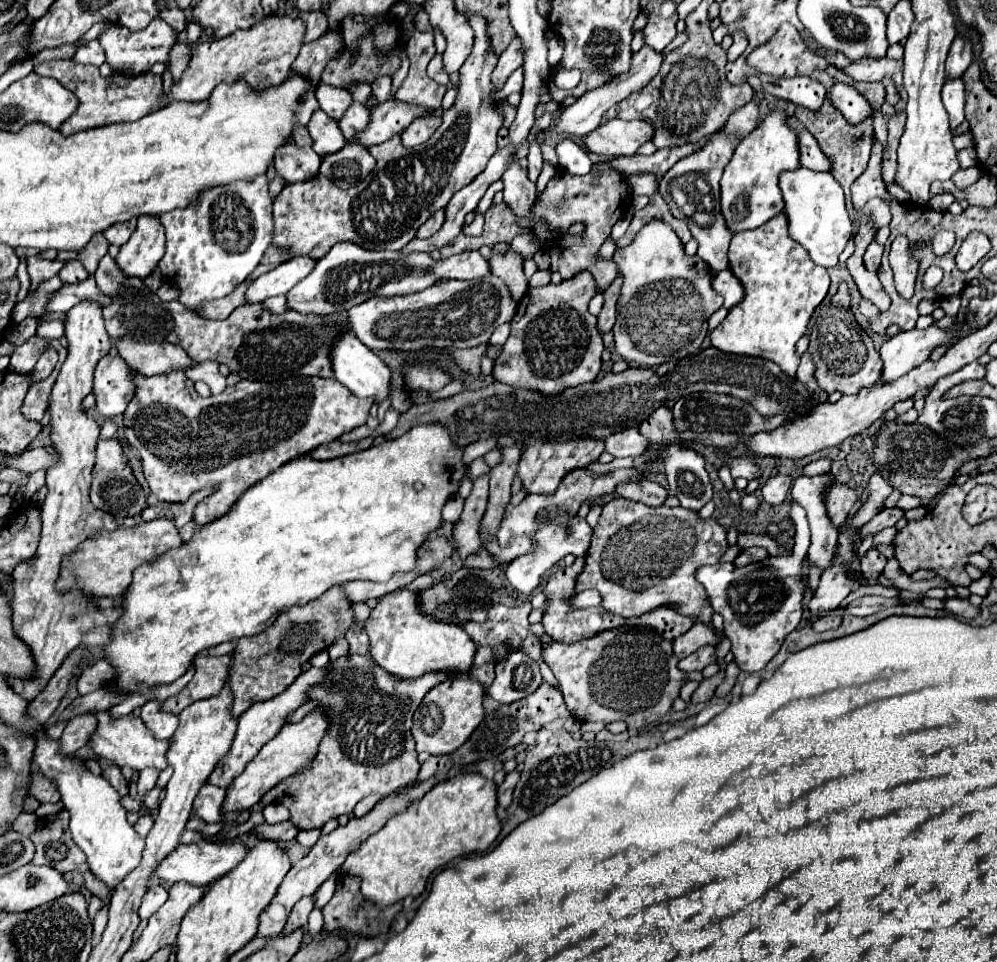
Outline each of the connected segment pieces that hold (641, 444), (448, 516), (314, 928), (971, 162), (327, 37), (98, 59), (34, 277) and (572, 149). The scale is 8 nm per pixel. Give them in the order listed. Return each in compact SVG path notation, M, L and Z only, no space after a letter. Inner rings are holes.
M637 428L631 430L621 430L619 434L611 434L611 438L605 438L605 452L609 452L615 458L623 456L641 456L647 452L649 442L637 432Z
M451 496L443 508L443 520L455 524L455 522L459 522L461 512L463 512L463 500L459 496Z
M313 910L313 912L309 914L307 932L309 932L311 936L315 936L315 934L321 932L321 928L323 928L323 916L321 916L321 910Z
M968 147L957 152L961 168L969 168L977 164L976 152L973 147Z
M327 30L321 38L307 42L297 60L293 62L293 72L307 76L311 82L319 84L319 76L327 62L341 50L343 46L343 30Z
M97 40L85 42L75 50L75 56L71 58L75 64L93 64L93 66L101 66L105 62L105 54L99 46Z
M31 256L31 258L27 258L27 272L29 272L29 278L31 278L29 296L31 296L31 292L35 292L35 288L37 288L43 280L47 280L47 278L52 278L57 275L64 264L65 262L46 260L39 258L39 256Z
M565 138L555 146L555 150L557 150L561 168L565 168L571 174L589 174L593 162L591 162L587 150L581 148L577 142L573 142L571 138Z

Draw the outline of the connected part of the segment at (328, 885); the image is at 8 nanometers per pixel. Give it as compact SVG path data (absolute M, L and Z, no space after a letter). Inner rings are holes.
M333 874L321 888L317 888L317 892L313 894L313 898L315 898L315 908L323 908L323 906L331 900L333 890L335 890L335 874Z

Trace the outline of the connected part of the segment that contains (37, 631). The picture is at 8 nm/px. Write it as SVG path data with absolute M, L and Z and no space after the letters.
M83 300L75 304L69 312L65 312L63 318L65 338L69 342L67 346L67 360L61 366L61 372L57 376L57 382L51 392L51 442L53 448L61 454L61 460L57 466L47 470L47 496L41 506L41 540L37 546L37 552L27 560L15 566L13 578L15 578L15 594L11 600L13 608L13 624L15 632L21 636L25 644L31 646L37 672L35 680L19 680L19 678L7 678L11 680L11 686L15 692L23 694L23 698L33 700L43 686L49 682L49 678L55 674L55 670L61 666L65 656L81 644L81 638L85 632L99 624L107 624L105 616L101 614L99 606L95 604L95 596L83 594L81 590L67 590L57 592L55 582L59 580L61 562L63 558L71 556L79 544L83 544L87 538L95 536L101 530L117 530L117 520L91 506L89 502L89 486L91 486L91 472L95 466L95 448L99 440L99 426L93 418L89 418L85 412L81 412L79 404L81 400L91 392L91 374L95 368L95 362L99 362L101 356L105 356L111 348L109 334L103 326L101 306L93 300Z

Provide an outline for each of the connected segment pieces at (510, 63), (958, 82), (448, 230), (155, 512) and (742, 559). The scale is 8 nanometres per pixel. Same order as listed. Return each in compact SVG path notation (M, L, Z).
M519 40L517 42L511 42L507 46L507 50L499 56L499 62L491 74L491 82L495 86L495 90L501 90L503 84L507 82L507 78L511 76L513 70L517 70L521 66L521 54L519 54Z
M947 78L943 86L943 104L947 108L951 128L963 122L963 106L965 106L965 82L963 78Z
M501 148L493 154L493 158L489 160L487 168L465 188L461 188L447 204L445 208L445 222L441 226L439 232L435 232L431 238L427 240L411 240L405 250L435 250L435 248L443 248L445 244L451 244L459 234L461 228L465 224L465 216L477 208L479 200L483 198L485 190L489 188L491 182L499 180L503 176L503 166L507 166L507 148Z
M199 490L199 492L191 494L191 498L187 502L157 502L155 506L147 506L143 510L143 520L155 520L155 518L165 516L165 518L173 520L177 528L181 528L193 520L193 510L205 496L207 496L205 490Z
M747 548L743 550L737 558L735 558L735 566L745 566L745 564L751 564L751 562L759 562L767 558L767 550L765 548Z

